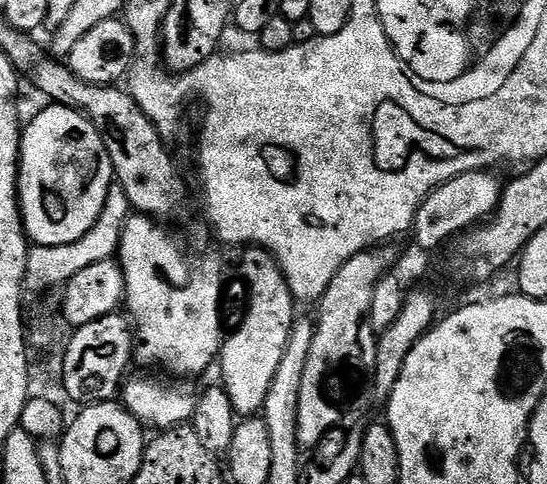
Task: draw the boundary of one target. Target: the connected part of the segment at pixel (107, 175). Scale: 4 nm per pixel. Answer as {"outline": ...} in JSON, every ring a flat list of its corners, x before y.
{"outline":[[47,104,31,123,26,123,19,157,19,207,28,239,36,246,60,246,81,240,97,224,97,216,101,216,101,208,105,208,105,200,113,189,114,177,109,152,94,124,78,110]]}

